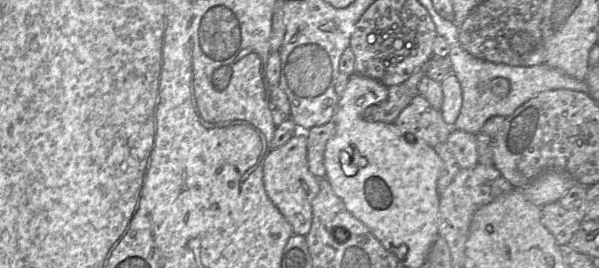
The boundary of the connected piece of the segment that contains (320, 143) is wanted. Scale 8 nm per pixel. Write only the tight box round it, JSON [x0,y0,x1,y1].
[307,121,335,178]

